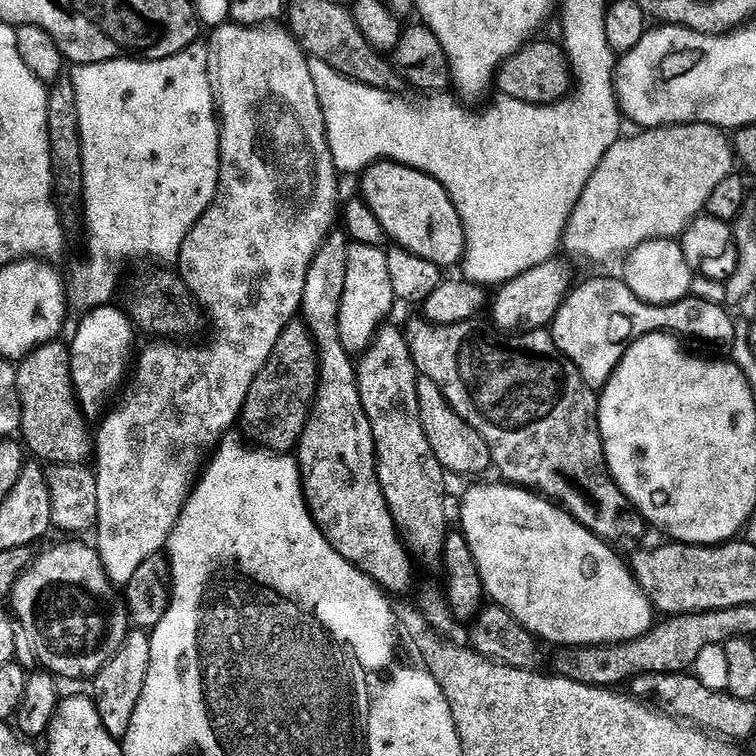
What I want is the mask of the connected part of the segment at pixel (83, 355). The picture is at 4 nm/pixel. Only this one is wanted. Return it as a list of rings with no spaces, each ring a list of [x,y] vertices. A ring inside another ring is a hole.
[[[93,307],[93,312],[81,322],[76,337],[70,340],[72,389],[76,392],[76,399],[80,401],[81,410],[89,418],[99,417],[109,407],[108,399],[115,394],[116,387],[118,392],[125,383],[130,372],[130,361],[133,359],[132,343],[138,339],[127,311],[123,307],[112,307]]]

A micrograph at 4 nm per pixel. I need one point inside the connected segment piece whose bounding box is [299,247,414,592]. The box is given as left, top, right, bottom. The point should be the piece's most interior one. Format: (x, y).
(342, 490)

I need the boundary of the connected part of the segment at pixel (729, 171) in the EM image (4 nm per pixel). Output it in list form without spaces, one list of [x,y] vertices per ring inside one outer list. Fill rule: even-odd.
[[[673,124],[650,128],[637,140],[621,138],[602,158],[564,231],[563,247],[588,260],[604,260],[615,252],[627,254],[647,240],[671,240],[705,211],[710,194],[727,176],[733,175],[733,141],[710,124]]]

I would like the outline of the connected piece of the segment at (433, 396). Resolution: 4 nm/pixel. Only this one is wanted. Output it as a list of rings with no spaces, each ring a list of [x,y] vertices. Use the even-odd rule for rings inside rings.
[[[417,375],[416,397],[418,398],[420,421],[426,430],[426,438],[445,473],[457,474],[459,477],[465,478],[464,476],[480,476],[487,468],[493,467],[492,447],[485,442],[482,434],[478,434],[478,430],[474,430],[474,426],[467,424],[452,409],[450,402],[433,380]]]

